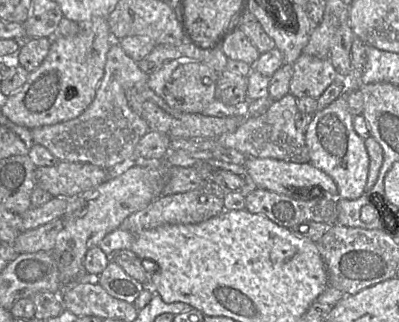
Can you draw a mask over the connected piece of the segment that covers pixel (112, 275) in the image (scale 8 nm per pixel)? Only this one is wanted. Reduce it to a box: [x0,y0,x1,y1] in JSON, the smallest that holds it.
[94,261,146,303]

